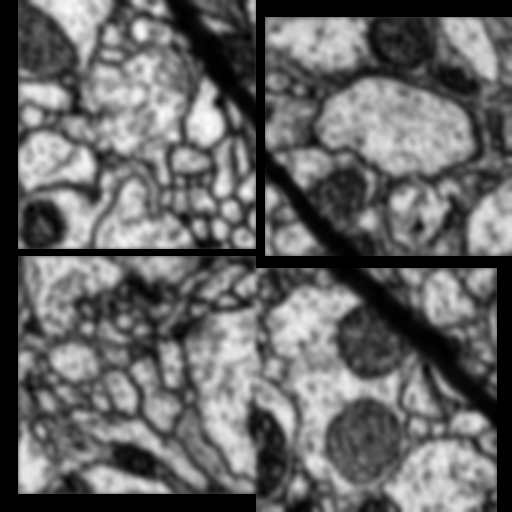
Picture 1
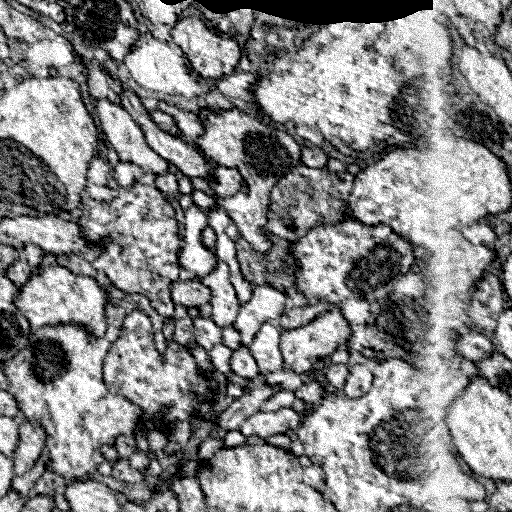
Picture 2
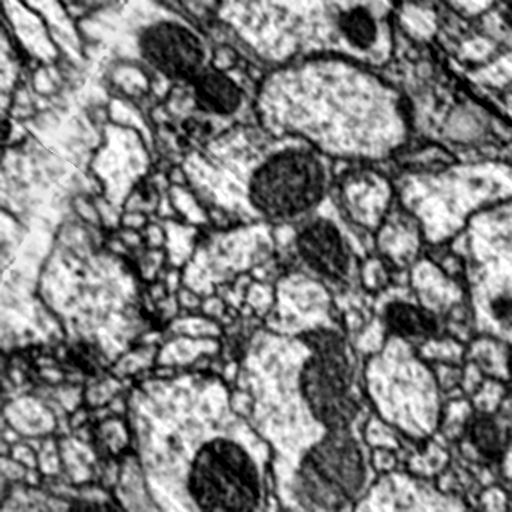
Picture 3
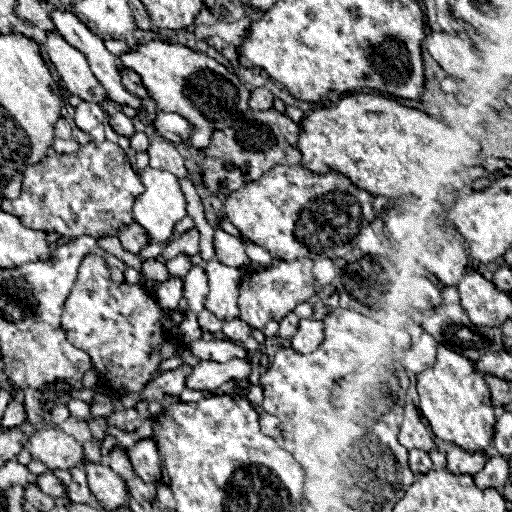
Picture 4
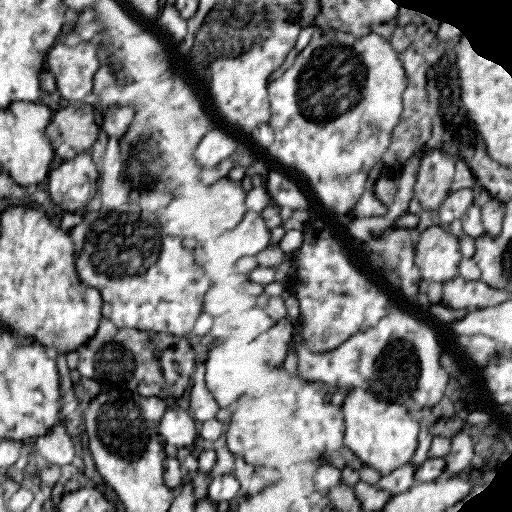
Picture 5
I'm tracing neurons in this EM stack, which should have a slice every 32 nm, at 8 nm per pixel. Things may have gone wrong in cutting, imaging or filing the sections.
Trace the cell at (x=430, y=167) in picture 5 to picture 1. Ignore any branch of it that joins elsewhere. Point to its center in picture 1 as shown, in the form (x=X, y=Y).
(x=126, y=397)

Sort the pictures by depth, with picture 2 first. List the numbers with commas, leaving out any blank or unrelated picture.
2, 1, 4, 3, 5

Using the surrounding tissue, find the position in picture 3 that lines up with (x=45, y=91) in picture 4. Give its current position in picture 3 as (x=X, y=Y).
(x=2, y=53)

